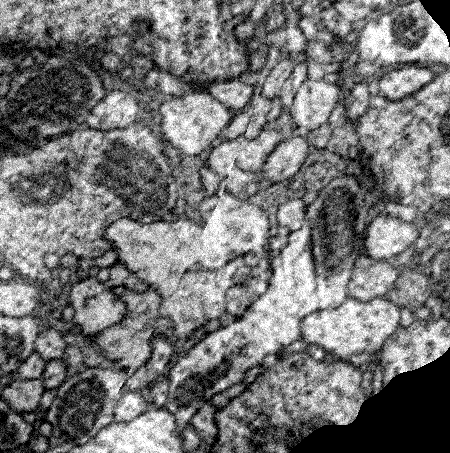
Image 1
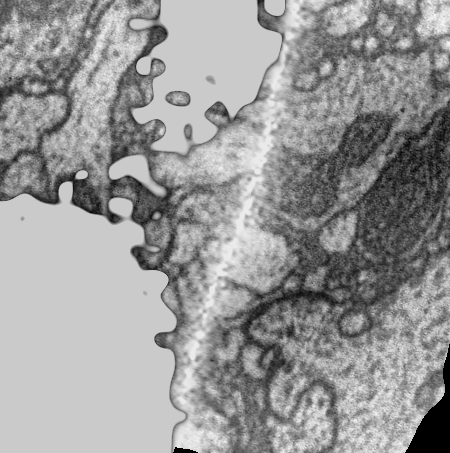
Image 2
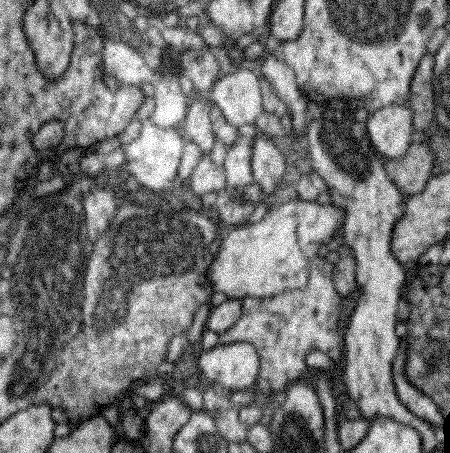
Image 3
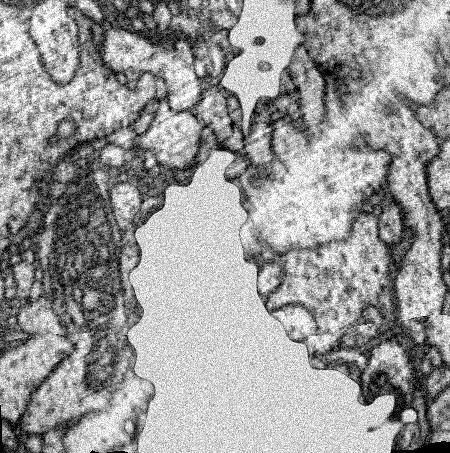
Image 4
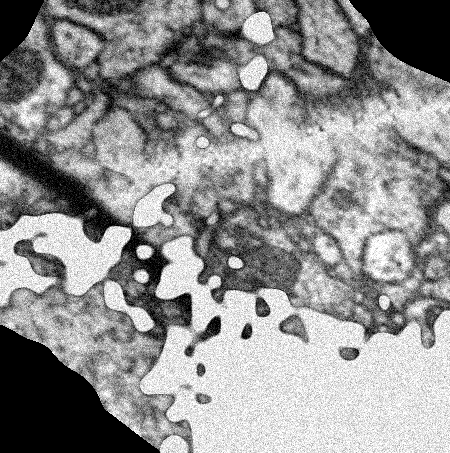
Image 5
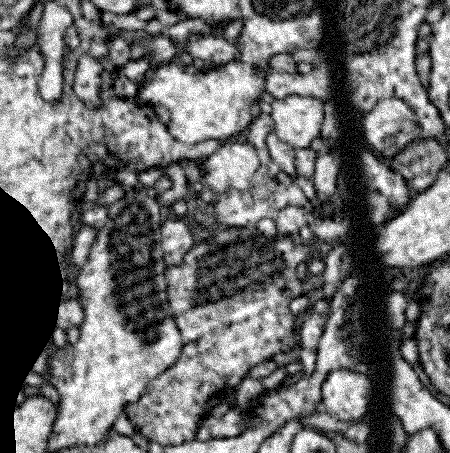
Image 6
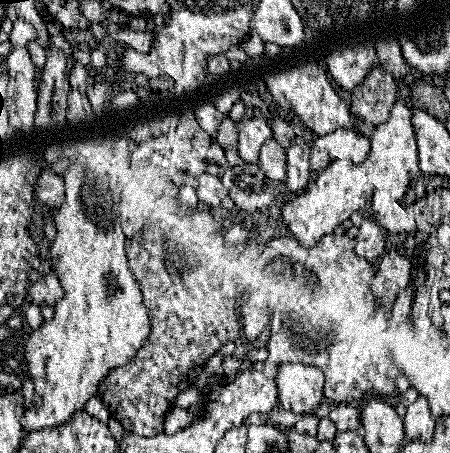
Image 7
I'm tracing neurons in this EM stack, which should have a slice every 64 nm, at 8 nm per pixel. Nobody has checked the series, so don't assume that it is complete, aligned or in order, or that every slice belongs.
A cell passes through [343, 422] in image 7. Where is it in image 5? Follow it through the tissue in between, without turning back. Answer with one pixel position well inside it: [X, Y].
[436, 243]

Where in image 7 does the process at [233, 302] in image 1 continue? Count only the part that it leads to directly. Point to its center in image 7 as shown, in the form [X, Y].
[370, 245]

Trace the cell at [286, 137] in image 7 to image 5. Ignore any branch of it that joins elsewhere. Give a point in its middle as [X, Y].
[173, 120]

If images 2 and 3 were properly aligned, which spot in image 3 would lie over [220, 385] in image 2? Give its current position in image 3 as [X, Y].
[149, 29]

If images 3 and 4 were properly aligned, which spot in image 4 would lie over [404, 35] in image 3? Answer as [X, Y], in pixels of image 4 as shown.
[411, 0]

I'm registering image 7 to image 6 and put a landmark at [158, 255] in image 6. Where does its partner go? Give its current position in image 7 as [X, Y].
[120, 230]

